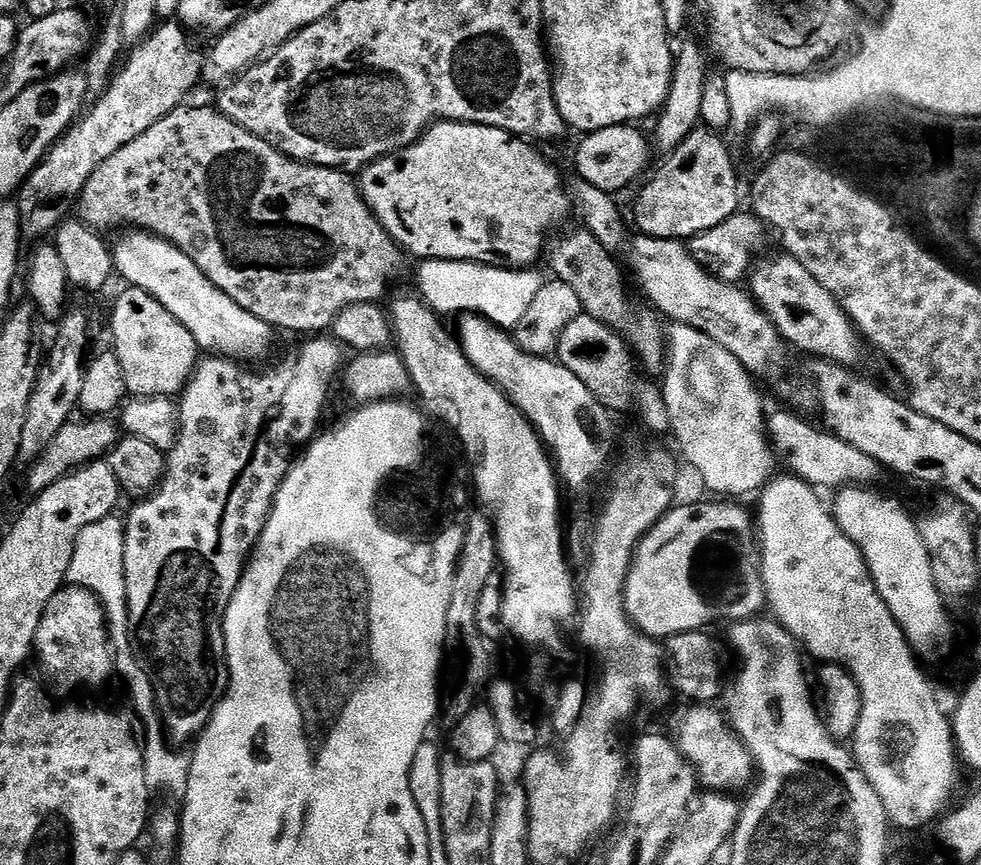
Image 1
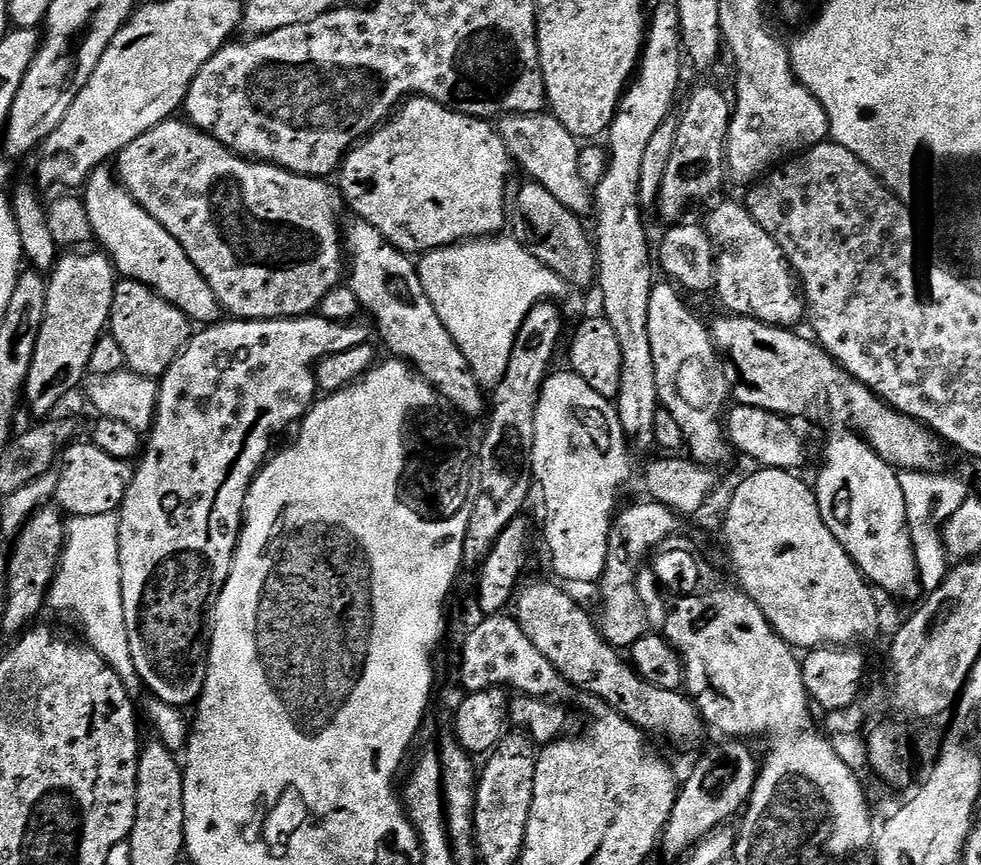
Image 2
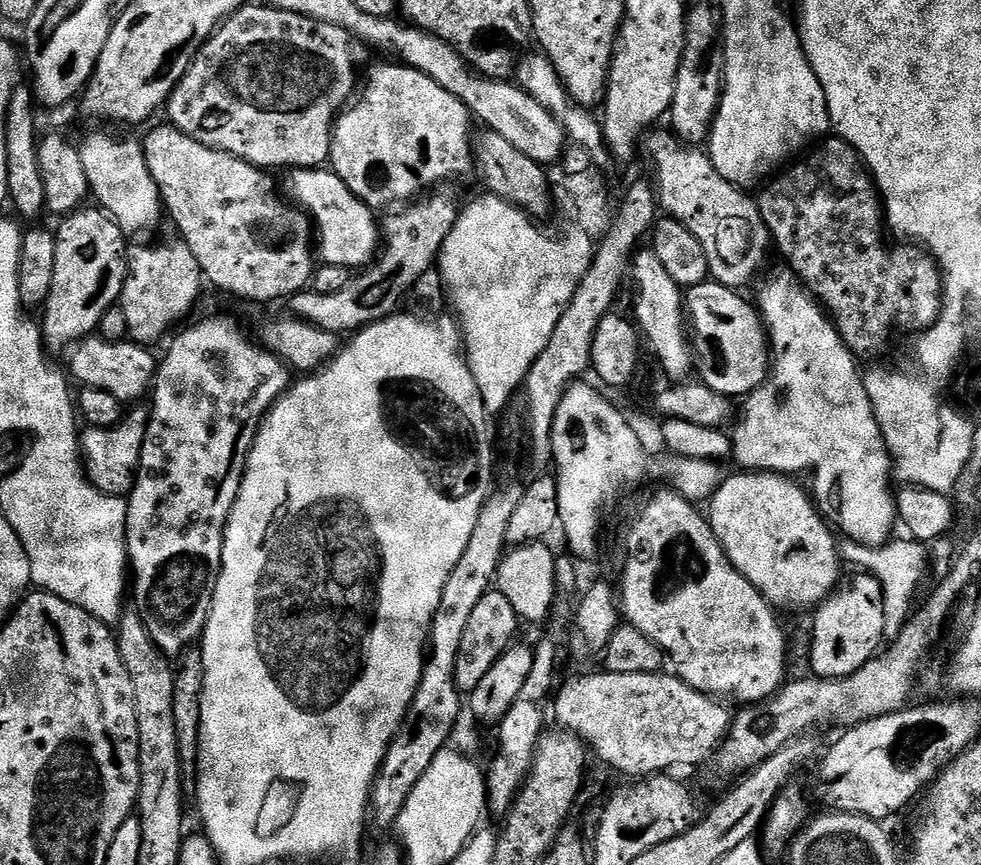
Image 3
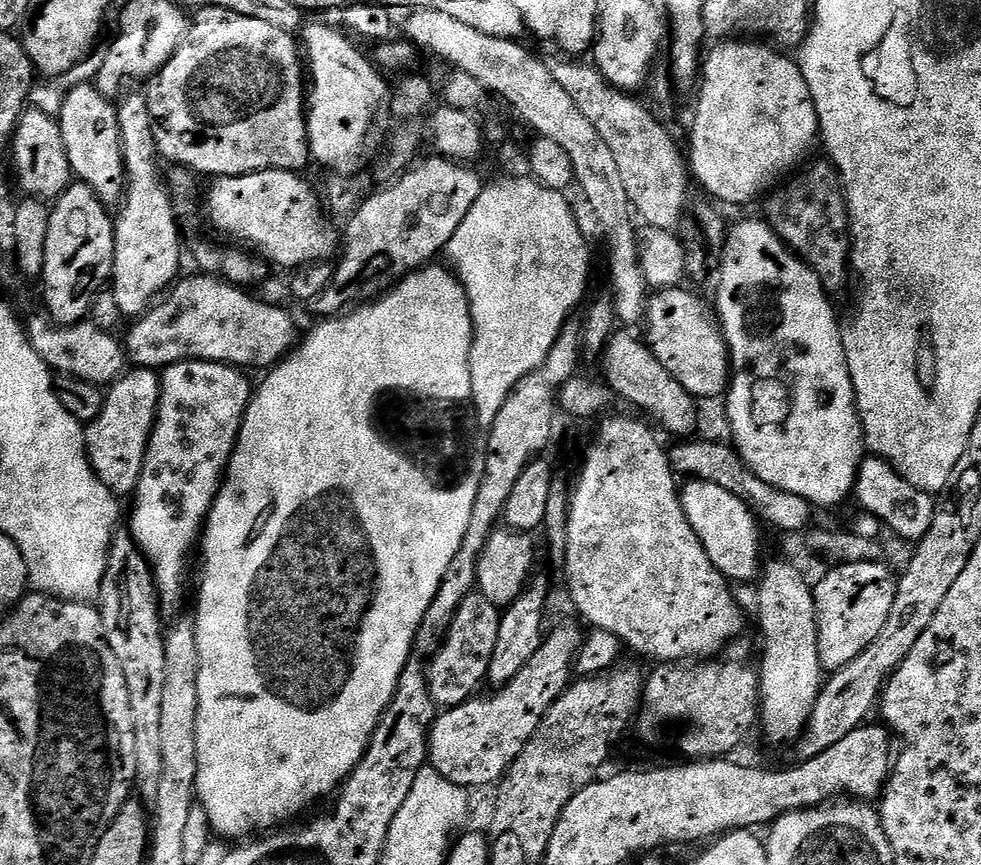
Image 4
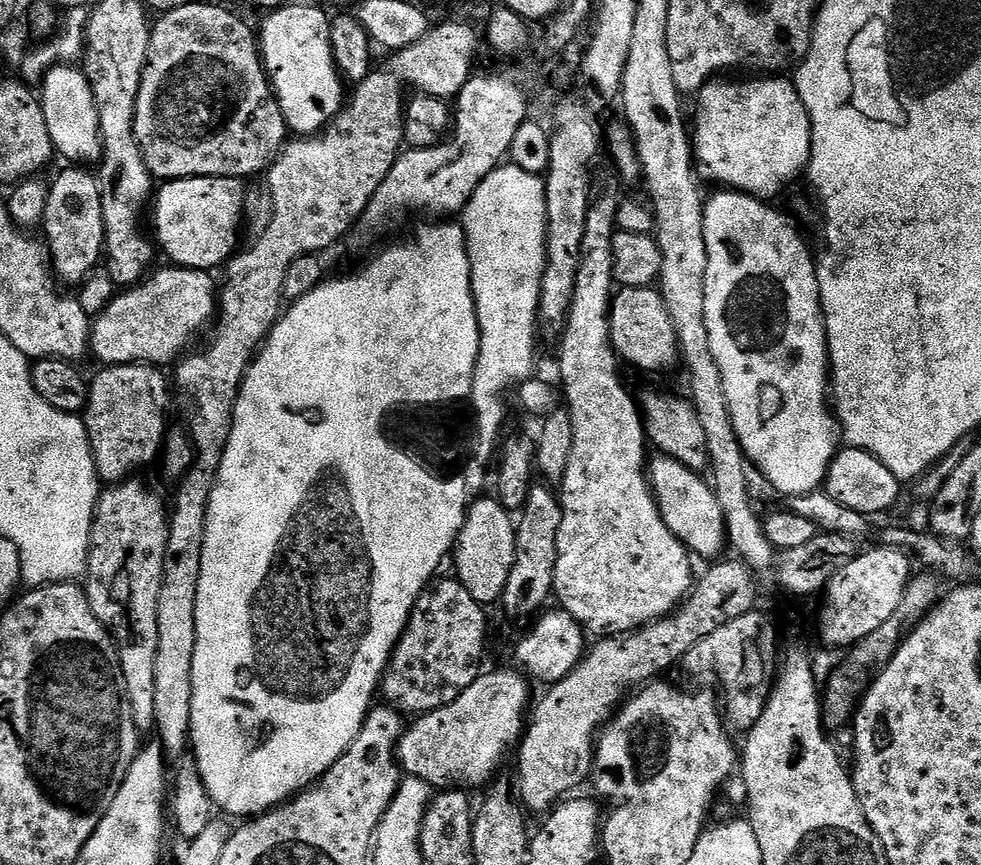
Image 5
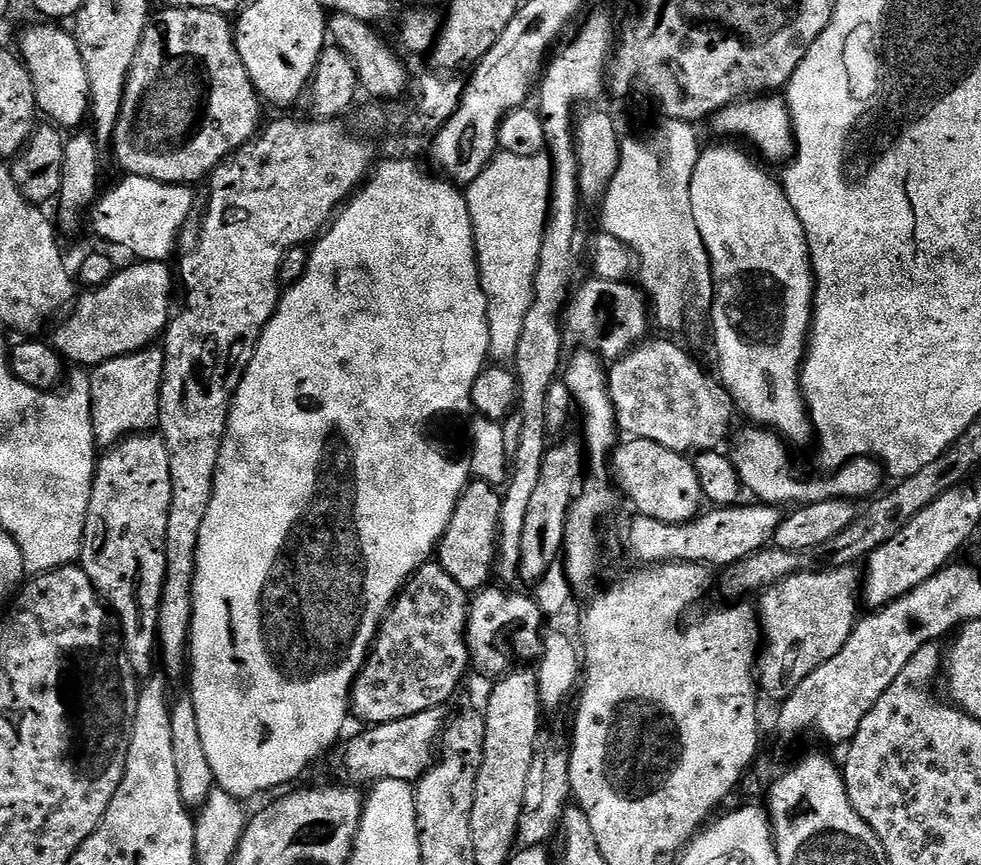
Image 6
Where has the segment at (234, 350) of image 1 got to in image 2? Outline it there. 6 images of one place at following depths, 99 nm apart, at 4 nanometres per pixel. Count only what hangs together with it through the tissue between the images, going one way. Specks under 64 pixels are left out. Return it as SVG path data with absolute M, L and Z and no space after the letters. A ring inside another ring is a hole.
M98 167L92 172L83 189L82 199L95 241L102 244L100 246L123 279L138 281L154 289L197 325L207 326L221 319L222 309L214 290L210 290L206 278L202 278L194 262L190 262L181 243L138 206L109 167Z

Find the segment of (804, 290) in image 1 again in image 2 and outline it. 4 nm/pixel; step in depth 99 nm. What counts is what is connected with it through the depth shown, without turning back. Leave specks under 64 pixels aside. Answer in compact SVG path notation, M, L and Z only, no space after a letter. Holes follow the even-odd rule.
M728 200L718 205L708 216L706 231L719 252L714 292L720 295L729 313L751 316L753 320L789 330L795 329L803 316L805 319L806 297L796 273L778 242L754 222L743 203Z

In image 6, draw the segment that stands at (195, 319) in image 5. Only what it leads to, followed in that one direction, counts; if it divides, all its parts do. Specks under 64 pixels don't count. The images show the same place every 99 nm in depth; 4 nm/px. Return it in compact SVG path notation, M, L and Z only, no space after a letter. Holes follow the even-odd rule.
M146 260L132 262L129 268L124 268L121 272L120 269L113 271L110 282L85 291L59 321L61 324L56 329L51 329L52 348L69 365L72 363L76 364L72 366L83 366L91 370L97 364L110 362L110 358L122 358L131 352L153 347L167 332L168 321L174 312L174 272L168 267L167 263L159 260Z

